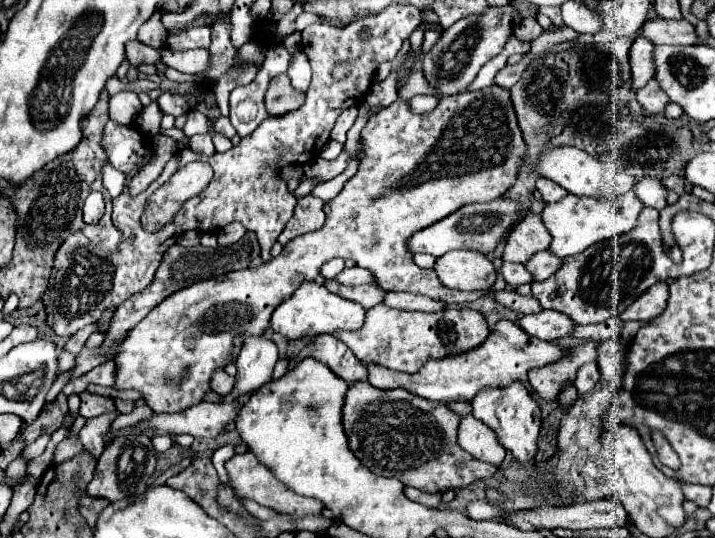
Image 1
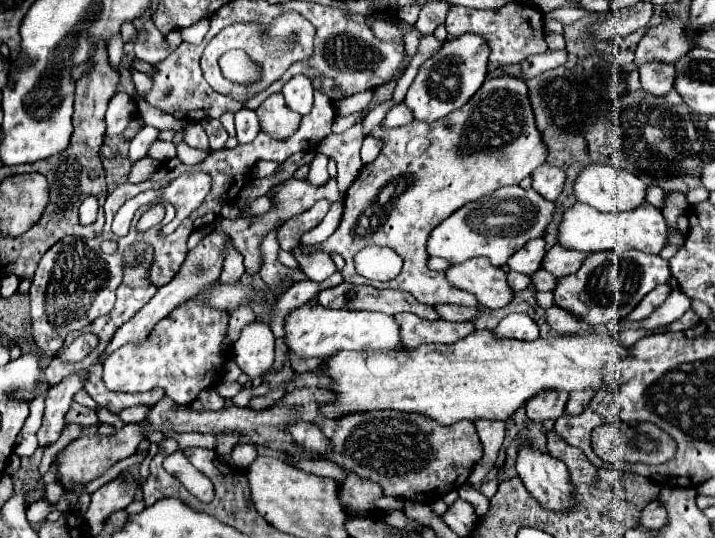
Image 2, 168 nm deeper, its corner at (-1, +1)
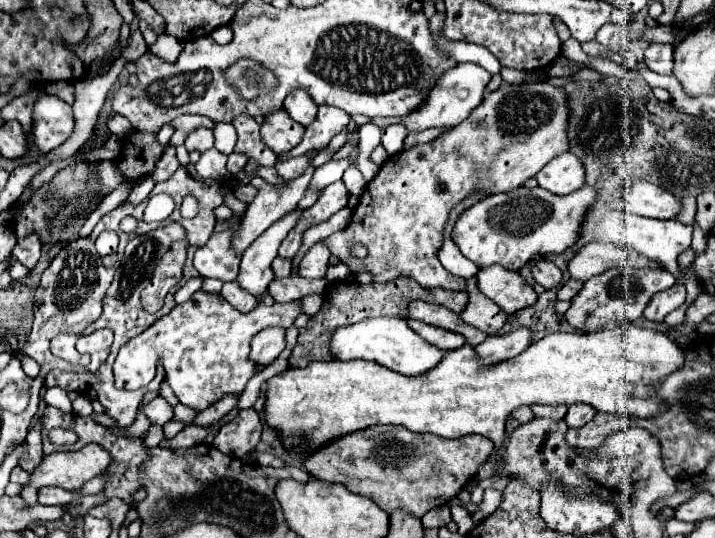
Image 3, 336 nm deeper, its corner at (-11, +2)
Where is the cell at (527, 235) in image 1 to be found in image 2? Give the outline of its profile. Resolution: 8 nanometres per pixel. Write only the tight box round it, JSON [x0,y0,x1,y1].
[508,240,544,276]

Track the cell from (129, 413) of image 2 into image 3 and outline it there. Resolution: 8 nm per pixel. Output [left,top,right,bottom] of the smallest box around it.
[140,395,172,427]

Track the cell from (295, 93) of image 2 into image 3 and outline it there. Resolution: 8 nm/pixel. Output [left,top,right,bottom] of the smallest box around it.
[284,89,318,125]

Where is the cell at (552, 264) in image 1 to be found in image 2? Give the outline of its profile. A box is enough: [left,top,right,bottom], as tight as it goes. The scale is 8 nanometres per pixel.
[544,244,588,278]

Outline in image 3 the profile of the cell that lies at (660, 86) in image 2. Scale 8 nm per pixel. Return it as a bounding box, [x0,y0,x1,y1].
[644,43,674,75]

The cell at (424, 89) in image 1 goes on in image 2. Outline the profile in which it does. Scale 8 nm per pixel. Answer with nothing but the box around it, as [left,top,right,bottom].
[362,102,390,136]

